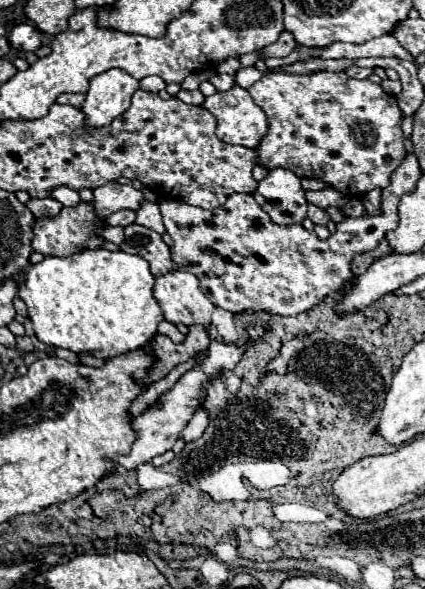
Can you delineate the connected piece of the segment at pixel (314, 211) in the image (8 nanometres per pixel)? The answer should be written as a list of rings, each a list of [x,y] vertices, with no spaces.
[[[309,204],[309,218],[313,220],[313,224],[319,224],[319,226],[327,226],[329,222],[329,214],[313,204]]]

